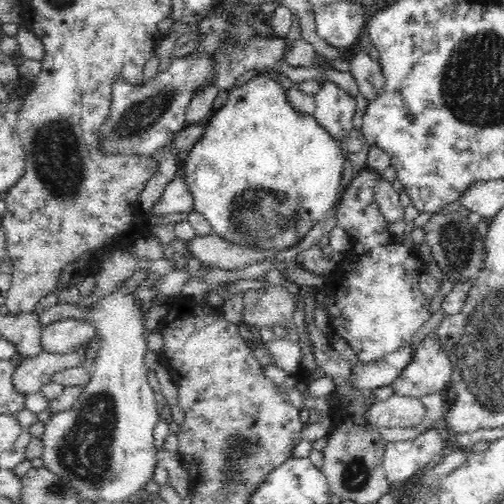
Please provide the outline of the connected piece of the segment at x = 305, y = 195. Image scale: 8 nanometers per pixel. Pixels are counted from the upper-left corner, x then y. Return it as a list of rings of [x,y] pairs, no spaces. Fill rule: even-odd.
[[[273,71],[229,90],[227,102],[208,118],[200,140],[185,159],[184,182],[194,197],[193,210],[203,214],[213,232],[228,242],[258,250],[288,250],[333,208],[345,158],[339,142],[310,114],[296,111]]]

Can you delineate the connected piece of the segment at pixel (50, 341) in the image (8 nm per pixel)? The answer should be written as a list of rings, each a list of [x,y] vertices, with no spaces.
[[[70,318],[51,322],[41,332],[42,347],[52,354],[68,354],[76,348],[89,348],[97,332],[91,322]]]

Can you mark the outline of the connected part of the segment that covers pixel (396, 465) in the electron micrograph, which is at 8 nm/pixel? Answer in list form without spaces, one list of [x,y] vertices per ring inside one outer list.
[[[428,429],[413,440],[386,443],[383,467],[388,483],[394,485],[410,482],[426,466],[443,458],[442,448],[446,444],[441,432],[435,429]]]

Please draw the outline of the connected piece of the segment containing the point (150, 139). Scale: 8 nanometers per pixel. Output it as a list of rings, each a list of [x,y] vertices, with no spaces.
[[[192,51],[182,58],[176,58],[168,70],[159,72],[143,83],[132,84],[125,78],[118,78],[113,84],[109,117],[97,132],[102,155],[154,155],[186,127],[185,110],[191,96],[200,87],[214,81],[216,65],[217,59],[213,56]]]

